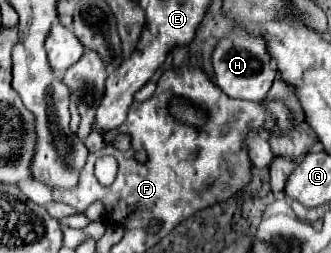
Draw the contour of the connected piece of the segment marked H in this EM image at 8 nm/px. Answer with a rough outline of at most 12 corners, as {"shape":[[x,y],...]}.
{"shape":[[224,36],[212,56],[230,96],[266,100],[276,70],[258,36]]}

